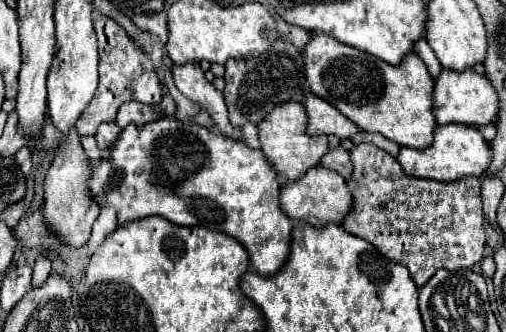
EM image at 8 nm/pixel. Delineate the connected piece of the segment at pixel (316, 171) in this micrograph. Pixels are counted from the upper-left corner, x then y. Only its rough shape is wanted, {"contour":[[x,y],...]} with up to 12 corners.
{"contour":[[321,165],[279,191],[287,217],[341,223],[345,179]]}

